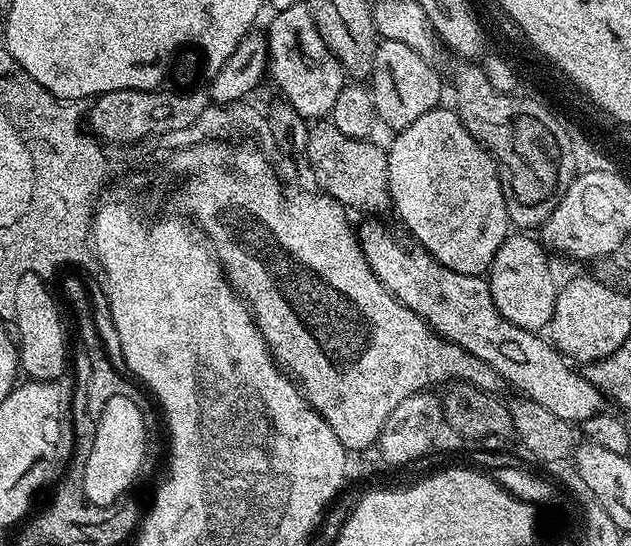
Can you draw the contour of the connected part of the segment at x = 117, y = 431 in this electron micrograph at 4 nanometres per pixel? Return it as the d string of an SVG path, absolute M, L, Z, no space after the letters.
M129 397L111 398L103 406L101 415L96 417L95 424L92 429L95 442L91 442L87 470L83 470L83 490L87 490L87 498L95 502L95 506L107 506L126 495L132 489L129 487L142 475L147 433L143 414Z

